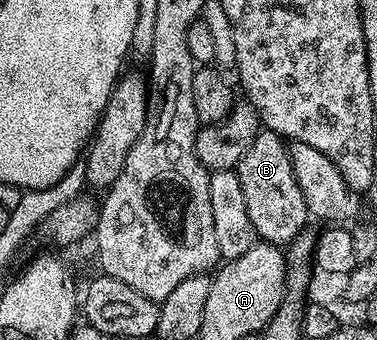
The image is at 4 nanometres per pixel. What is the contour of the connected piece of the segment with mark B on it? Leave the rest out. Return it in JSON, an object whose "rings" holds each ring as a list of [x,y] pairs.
{"rings":[[[262,130],[254,138],[250,150],[242,154],[234,170],[238,174],[238,182],[242,182],[242,194],[246,197],[250,222],[254,222],[254,230],[263,243],[287,246],[298,233],[305,231],[307,224],[304,223],[310,220],[308,207],[306,198],[302,198],[298,178],[294,178],[285,137],[279,136],[277,132]]]}

